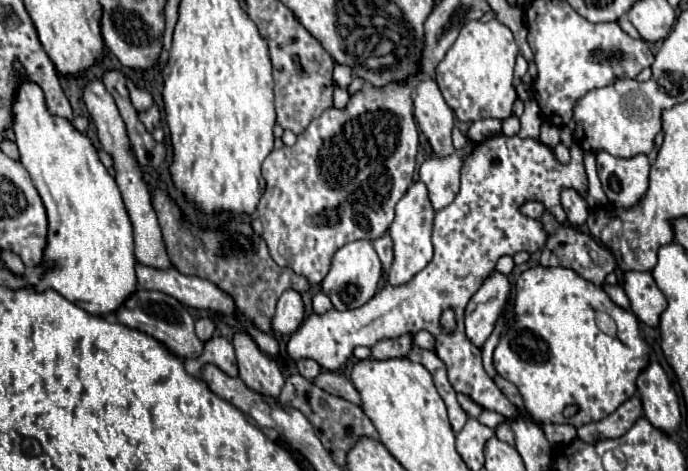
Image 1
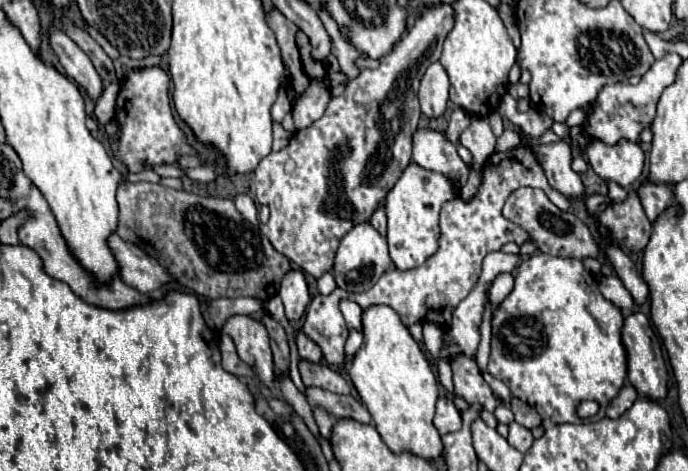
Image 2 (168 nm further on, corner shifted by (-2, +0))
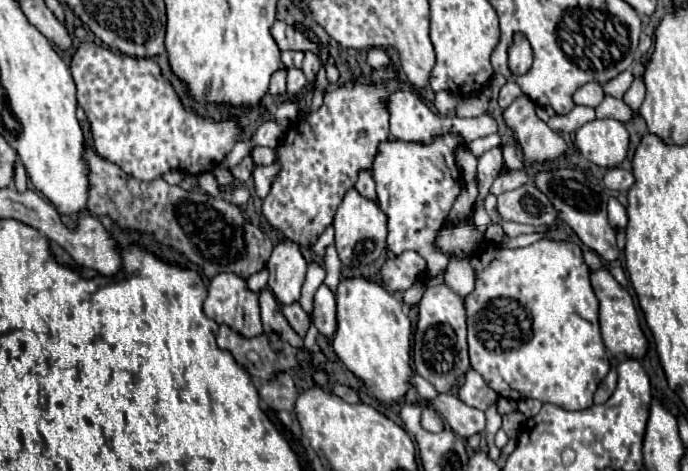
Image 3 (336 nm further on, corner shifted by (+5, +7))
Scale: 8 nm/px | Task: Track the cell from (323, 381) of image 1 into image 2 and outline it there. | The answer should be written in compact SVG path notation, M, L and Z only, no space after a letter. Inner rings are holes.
M300 359L298 371L300 371L302 383L306 387L320 387L320 389L326 389L326 391L332 391L332 393L350 395L348 383L336 371L332 371L330 367L322 365L322 363L314 365L314 363L308 363L306 359Z

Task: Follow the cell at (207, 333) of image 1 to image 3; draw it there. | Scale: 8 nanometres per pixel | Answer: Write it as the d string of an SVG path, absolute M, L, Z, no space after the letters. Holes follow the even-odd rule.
M261 270L261 272L257 272L257 274L253 274L249 280L247 280L247 288L249 290L253 290L253 292L261 292L263 288L265 288L265 284L267 284L267 270Z

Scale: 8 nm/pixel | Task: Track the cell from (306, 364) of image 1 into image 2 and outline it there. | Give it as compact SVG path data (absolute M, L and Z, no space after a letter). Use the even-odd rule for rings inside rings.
M300 329L298 335L296 335L296 345L298 345L298 353L302 359L308 359L308 361L322 361L322 351L316 343L312 343L312 339L308 339L308 335L304 335L304 331Z

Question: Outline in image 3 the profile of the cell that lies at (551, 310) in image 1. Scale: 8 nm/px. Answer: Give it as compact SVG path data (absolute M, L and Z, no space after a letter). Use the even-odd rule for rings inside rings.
M539 240L517 250L489 246L483 254L475 254L471 264L477 274L475 292L465 298L471 366L503 398L535 398L565 410L591 408L593 394L611 364L601 340L600 325L595 326L579 316L575 308L577 298L595 294L590 282L590 269L583 262L581 248L565 240Z

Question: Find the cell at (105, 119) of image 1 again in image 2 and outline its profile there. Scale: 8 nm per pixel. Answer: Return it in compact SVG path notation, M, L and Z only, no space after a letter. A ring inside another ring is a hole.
M50 27L48 41L54 53L58 55L62 67L66 69L66 75L80 83L80 87L96 101L102 93L102 79L98 77L90 57L60 29Z

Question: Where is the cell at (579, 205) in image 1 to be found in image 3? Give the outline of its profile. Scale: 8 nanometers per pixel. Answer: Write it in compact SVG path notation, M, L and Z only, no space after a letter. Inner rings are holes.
M507 82L503 88L501 88L501 94L499 94L499 106L501 108L507 108L511 102L511 106L503 112L503 118L507 122L507 126L515 132L517 136L517 142L523 150L523 162L525 162L525 168L531 168L533 164L543 164L545 160L557 160L565 154L567 150L567 142L559 136L559 132L553 132L543 120L537 118L535 114L535 104L527 98L527 96L521 96L521 88L515 84L515 82ZM519 96L519 98L517 98Z

